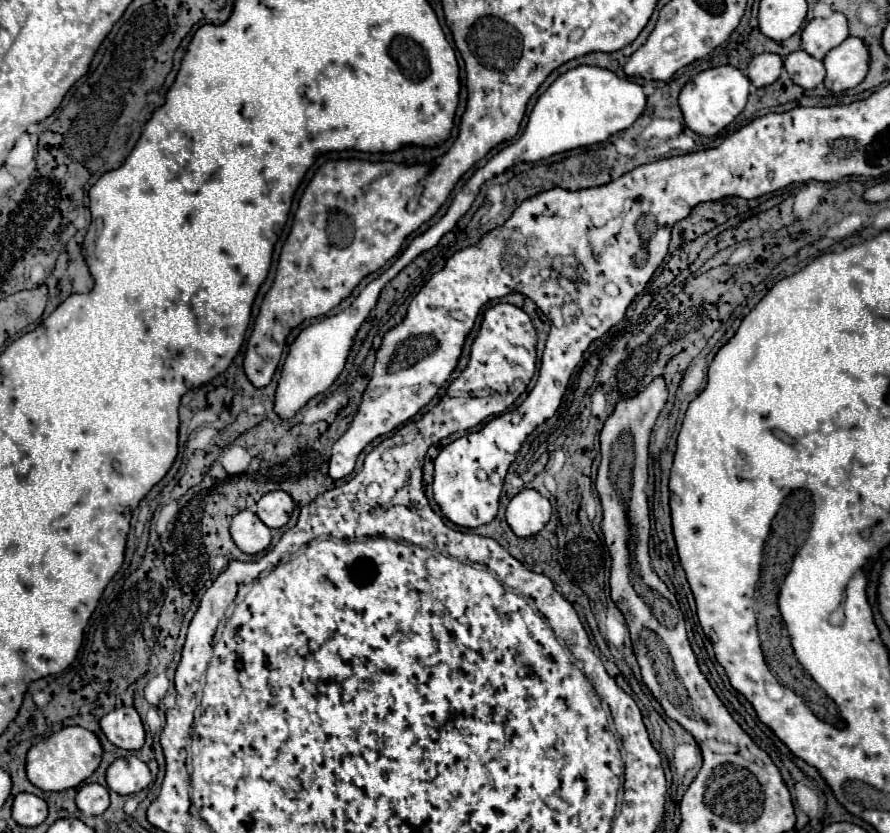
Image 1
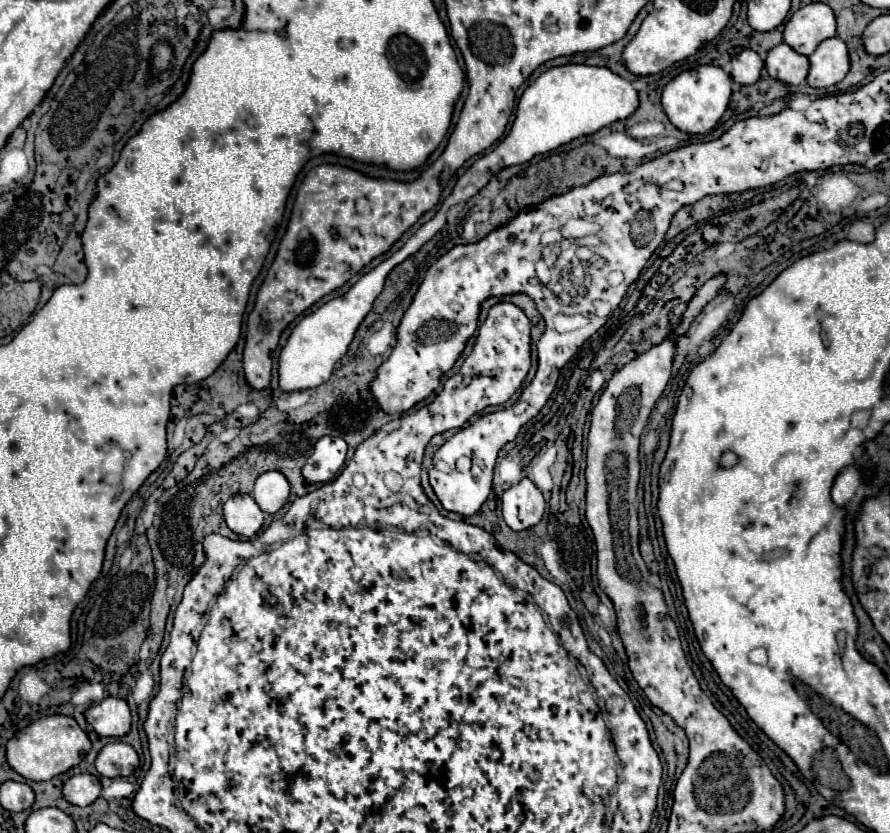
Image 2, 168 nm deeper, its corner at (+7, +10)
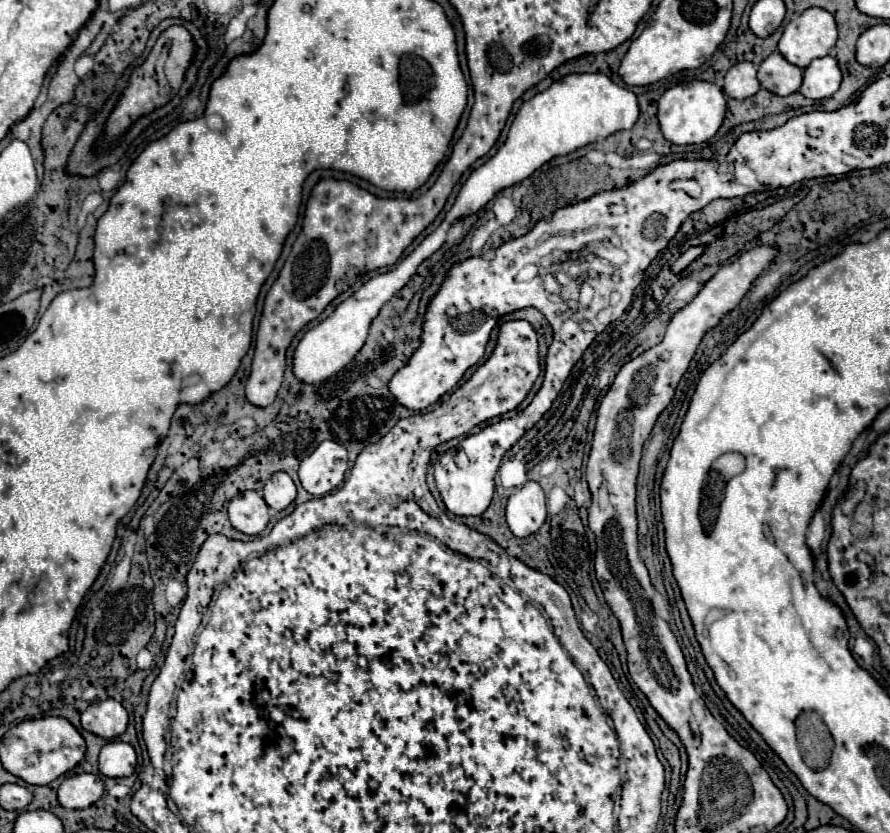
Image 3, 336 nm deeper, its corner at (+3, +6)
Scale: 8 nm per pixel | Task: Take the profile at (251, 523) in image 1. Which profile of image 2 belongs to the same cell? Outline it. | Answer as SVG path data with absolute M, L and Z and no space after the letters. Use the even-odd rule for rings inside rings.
M236 493L224 505L224 519L234 533L252 537L262 527L264 513L252 495Z

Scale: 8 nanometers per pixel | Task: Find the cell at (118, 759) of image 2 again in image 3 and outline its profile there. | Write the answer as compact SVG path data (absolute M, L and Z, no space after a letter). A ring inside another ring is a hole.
M110 741L100 751L100 773L106 777L130 777L138 765L132 745L122 741Z

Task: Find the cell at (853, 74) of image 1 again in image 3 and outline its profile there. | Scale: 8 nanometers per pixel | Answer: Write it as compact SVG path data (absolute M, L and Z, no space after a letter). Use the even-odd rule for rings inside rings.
M832 55L814 59L806 71L802 81L802 95L808 99L824 99L838 91L842 81L842 71L838 65L838 59Z

